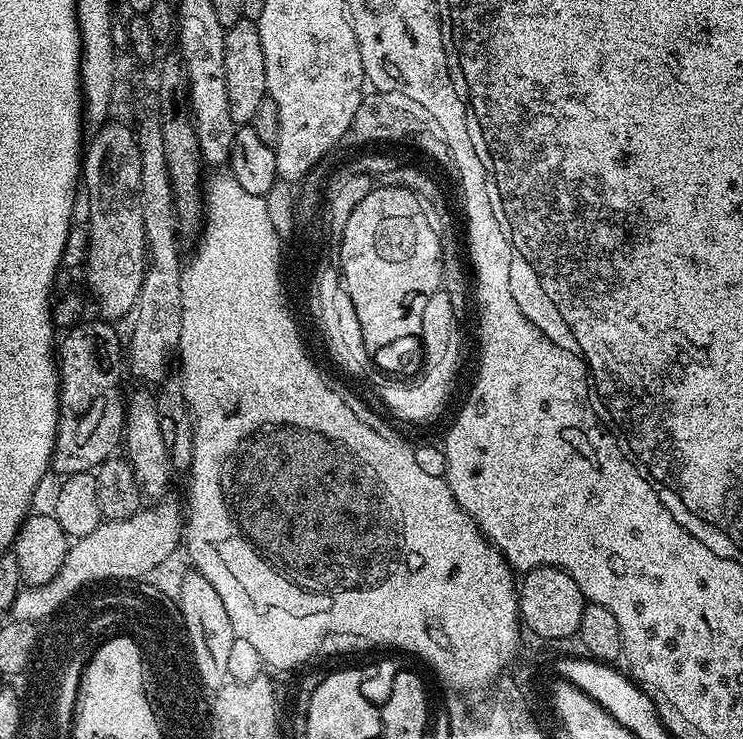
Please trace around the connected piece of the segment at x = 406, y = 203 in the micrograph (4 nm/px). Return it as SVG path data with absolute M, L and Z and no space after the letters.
M373 187L362 202L358 202L354 214L346 222L342 234L340 252L340 275L342 285L348 292L362 326L362 342L367 351L374 353L406 335L420 336L423 330L423 318L419 313L429 296L441 291L444 283L444 271L440 268L440 252L436 252L436 236L428 232L424 216L420 216L420 200L413 192L405 188Z

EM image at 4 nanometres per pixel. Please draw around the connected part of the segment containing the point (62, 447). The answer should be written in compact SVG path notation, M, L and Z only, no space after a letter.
M103 318L96 320L85 319L83 322L77 322L63 333L64 341L58 344L58 367L60 370L60 413L58 414L58 426L56 427L56 445L52 451L52 463L50 465L53 473L60 472L61 477L73 476L79 472L91 472L100 467L100 463L109 459L113 455L115 448L121 447L124 439L124 422L126 419L126 392L120 389L120 368L125 367L126 352L122 347L122 336L115 332L113 325Z

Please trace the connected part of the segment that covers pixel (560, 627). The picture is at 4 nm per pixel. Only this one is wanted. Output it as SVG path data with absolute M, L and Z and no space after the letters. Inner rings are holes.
M535 568L523 573L518 584L518 616L533 637L544 642L575 637L580 631L586 601L578 582L560 568Z

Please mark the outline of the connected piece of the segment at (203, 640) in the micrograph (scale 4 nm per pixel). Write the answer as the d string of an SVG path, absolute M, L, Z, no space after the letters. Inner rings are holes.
M189 570L180 584L178 595L180 613L184 619L184 630L187 643L190 645L190 655L199 674L198 679L205 689L221 688L228 678L227 663L230 646L234 645L236 631L230 626L230 614L226 614L226 606L222 606L222 598L218 598L218 590L206 582L202 573Z

